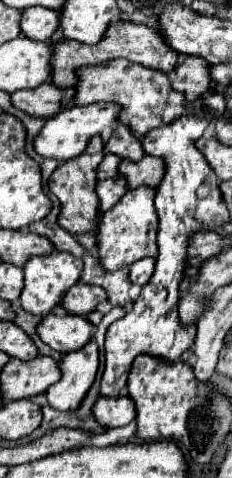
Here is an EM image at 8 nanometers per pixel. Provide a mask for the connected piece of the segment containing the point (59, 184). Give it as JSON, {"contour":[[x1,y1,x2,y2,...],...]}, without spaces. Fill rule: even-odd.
{"contour":[[93,137,93,141,89,141,89,149,85,149,85,157,75,157,73,161,61,163,49,179,51,193,57,195,57,199,61,201,59,225,75,237,83,233,95,233,99,227,99,197,95,193,95,187,97,187,97,169,105,157,103,149,105,147,101,137]]}

